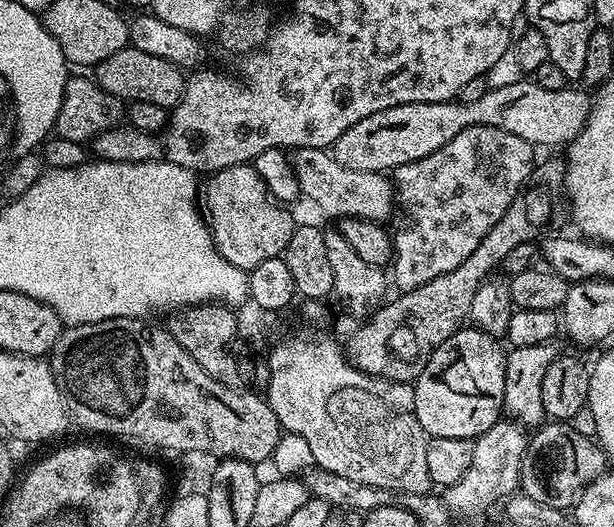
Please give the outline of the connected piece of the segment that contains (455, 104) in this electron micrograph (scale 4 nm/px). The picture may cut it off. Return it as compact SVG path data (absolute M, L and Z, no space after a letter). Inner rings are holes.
M522 78L512 85L500 88L488 87L481 98L473 102L461 99L446 100L445 102L413 102L401 106L389 106L389 110L377 110L377 114L369 114L369 118L361 118L361 122L353 122L341 138L337 138L333 145L335 161L345 170L361 170L362 172L394 173L396 168L405 166L409 162L417 162L421 158L429 158L433 150L441 150L445 142L453 142L461 130L473 126L493 126L497 130L505 130L509 134L517 134L517 138L525 138L532 146L539 144L560 144L566 146L577 138L577 134L587 124L591 113L592 97L582 92L582 87L566 86L561 90L545 90L535 83L534 79Z

